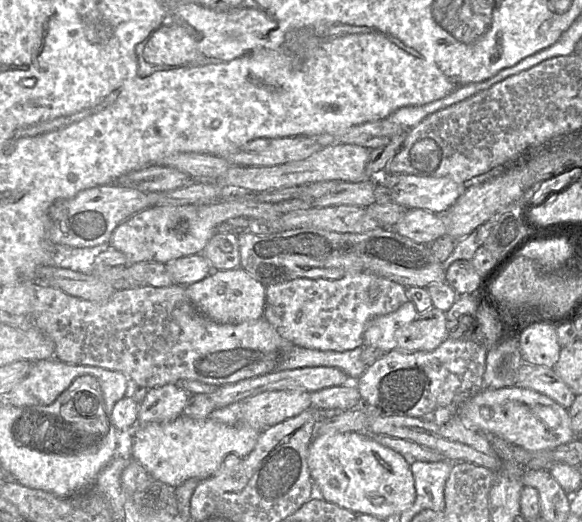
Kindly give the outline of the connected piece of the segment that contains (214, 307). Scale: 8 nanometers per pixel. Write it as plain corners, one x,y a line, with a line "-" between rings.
241,267
233,270
212,270
203,280
185,287
192,304
207,318
221,324
239,324
263,317
265,286

